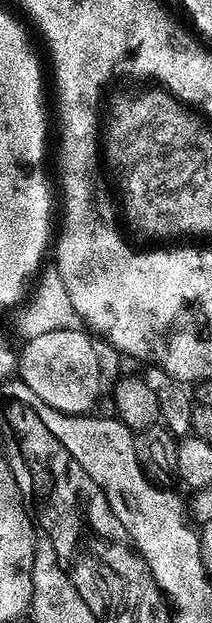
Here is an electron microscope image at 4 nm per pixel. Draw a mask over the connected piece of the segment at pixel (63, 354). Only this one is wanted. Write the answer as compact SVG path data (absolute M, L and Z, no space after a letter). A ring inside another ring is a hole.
M83 328L46 331L46 335L27 338L23 343L24 350L21 348L18 353L18 377L42 403L59 413L73 415L88 415L97 408L102 397L100 353L96 350L97 342Z

